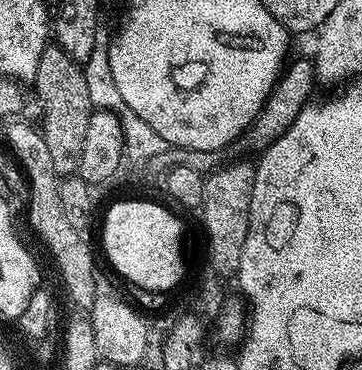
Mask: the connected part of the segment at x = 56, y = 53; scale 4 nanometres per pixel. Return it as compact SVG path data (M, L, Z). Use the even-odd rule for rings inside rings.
M48 44L37 64L34 86L43 104L41 133L46 147L49 148L56 172L60 176L74 175L79 169L81 152L85 148L85 131L89 128L89 116L93 109L83 66L74 62L58 44Z

